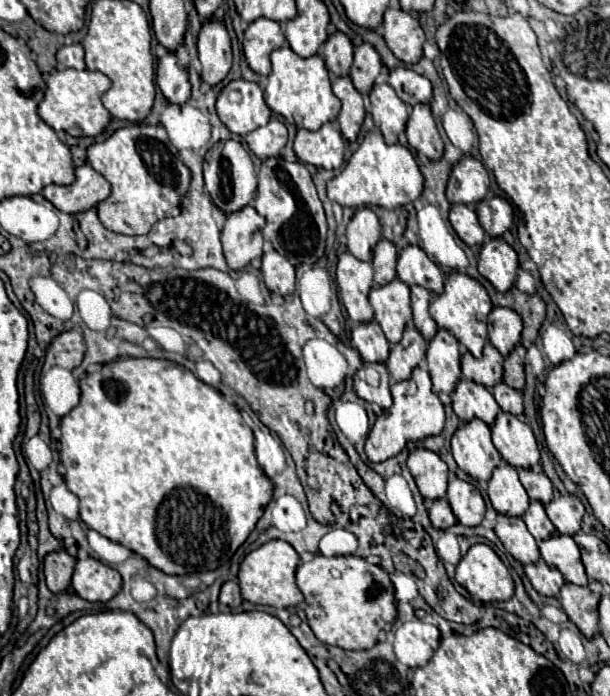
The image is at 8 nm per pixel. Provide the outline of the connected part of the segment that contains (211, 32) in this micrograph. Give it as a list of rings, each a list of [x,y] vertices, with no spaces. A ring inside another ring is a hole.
[[[220,18],[204,20],[198,34],[198,58],[202,64],[202,82],[218,84],[232,66],[232,46],[226,22]]]

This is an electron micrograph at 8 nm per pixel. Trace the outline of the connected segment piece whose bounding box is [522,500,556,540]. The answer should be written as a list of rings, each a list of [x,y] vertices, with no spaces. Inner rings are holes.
[[[532,500],[532,502],[530,502],[530,506],[528,506],[528,510],[524,512],[522,518],[524,518],[528,530],[532,532],[532,536],[534,536],[536,540],[544,540],[544,538],[552,536],[554,530],[556,530],[556,528],[552,526],[550,518],[548,518],[546,512],[544,512],[544,504],[538,502],[538,500]]]

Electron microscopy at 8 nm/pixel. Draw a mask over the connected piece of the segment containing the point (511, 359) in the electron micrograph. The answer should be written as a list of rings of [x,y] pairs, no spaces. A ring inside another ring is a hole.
[[[518,344],[506,356],[506,364],[504,364],[504,382],[516,390],[524,388],[524,354],[526,354],[526,348]]]

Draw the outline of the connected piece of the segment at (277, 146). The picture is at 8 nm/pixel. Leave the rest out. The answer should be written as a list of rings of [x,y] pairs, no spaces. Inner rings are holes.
[[[272,118],[266,126],[246,134],[246,142],[258,158],[266,160],[270,156],[280,156],[282,148],[288,142],[288,130],[278,118]]]

